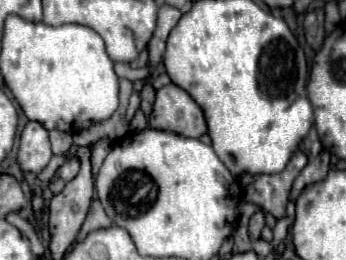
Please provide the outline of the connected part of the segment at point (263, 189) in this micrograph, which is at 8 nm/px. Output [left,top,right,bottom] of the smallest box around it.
[244,151,306,219]

